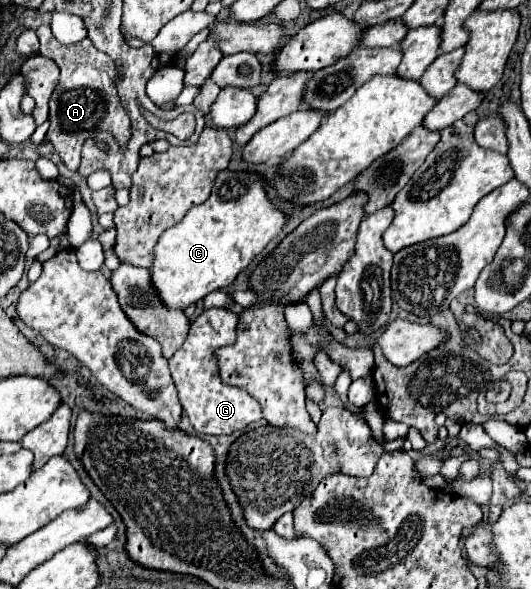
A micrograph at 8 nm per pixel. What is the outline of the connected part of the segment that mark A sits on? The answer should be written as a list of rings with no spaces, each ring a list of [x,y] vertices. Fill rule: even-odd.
[[[43,25],[37,29],[37,37],[41,41],[39,53],[43,57],[51,57],[59,69],[61,77],[59,83],[49,99],[49,121],[51,127],[47,131],[47,137],[63,163],[71,169],[77,171],[79,167],[79,153],[81,153],[81,143],[87,137],[97,137],[101,131],[111,131],[119,143],[123,143],[129,137],[131,131],[131,121],[119,119],[115,115],[127,115],[123,109],[117,89],[115,89],[115,77],[117,77],[117,67],[113,59],[93,47],[89,39],[83,39],[73,45],[61,45],[49,25]]]

